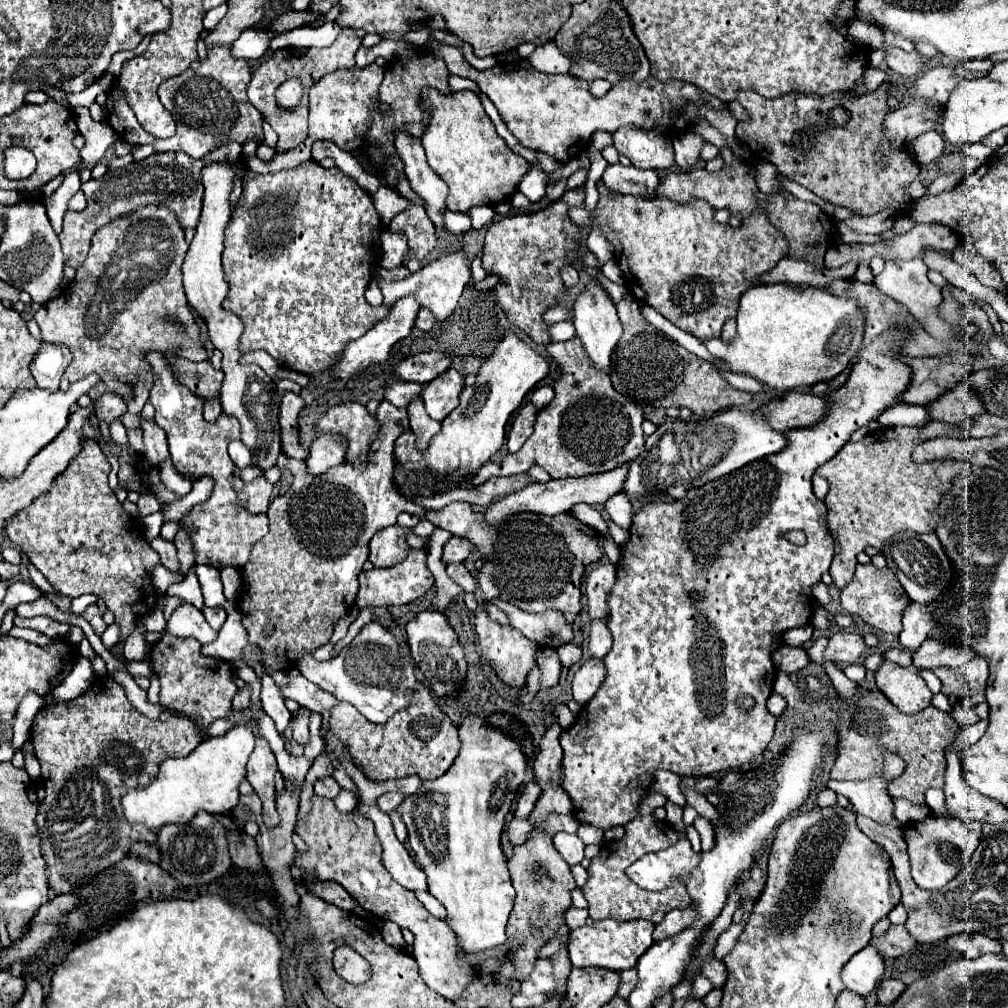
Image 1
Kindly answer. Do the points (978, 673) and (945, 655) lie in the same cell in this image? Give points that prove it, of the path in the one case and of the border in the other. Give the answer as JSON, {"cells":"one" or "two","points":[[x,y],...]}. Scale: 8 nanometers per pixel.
{"cells":"two","points":[[932,671],[934,670],[934,668],[957,668],[963,666],[964,664],[967,664],[969,661],[972,661],[977,655]]}

